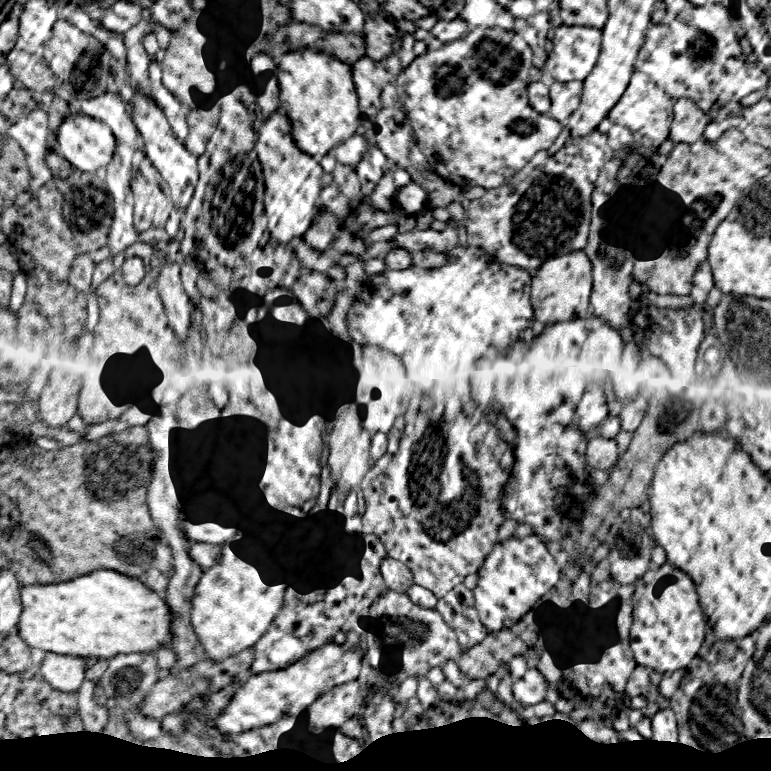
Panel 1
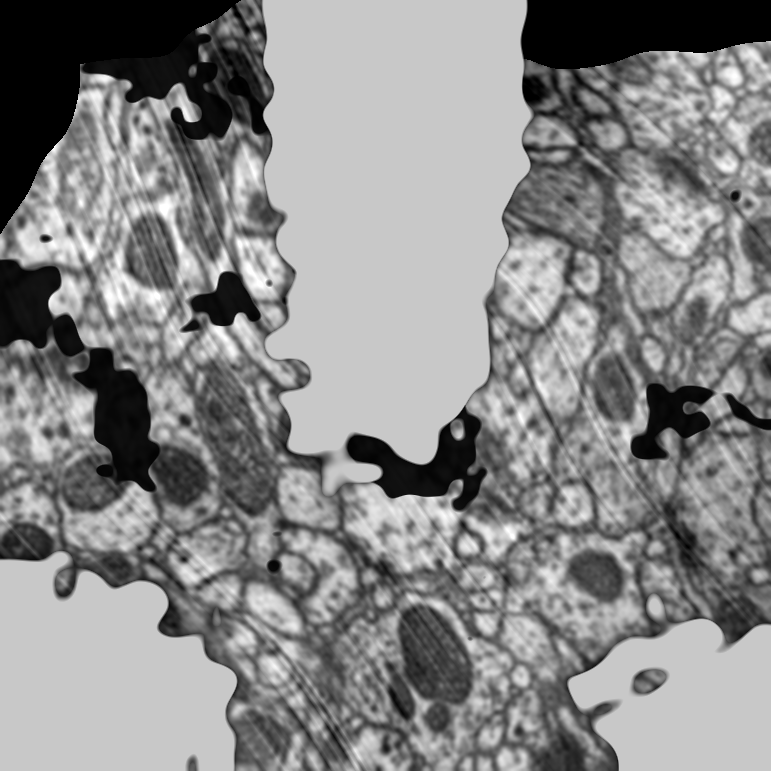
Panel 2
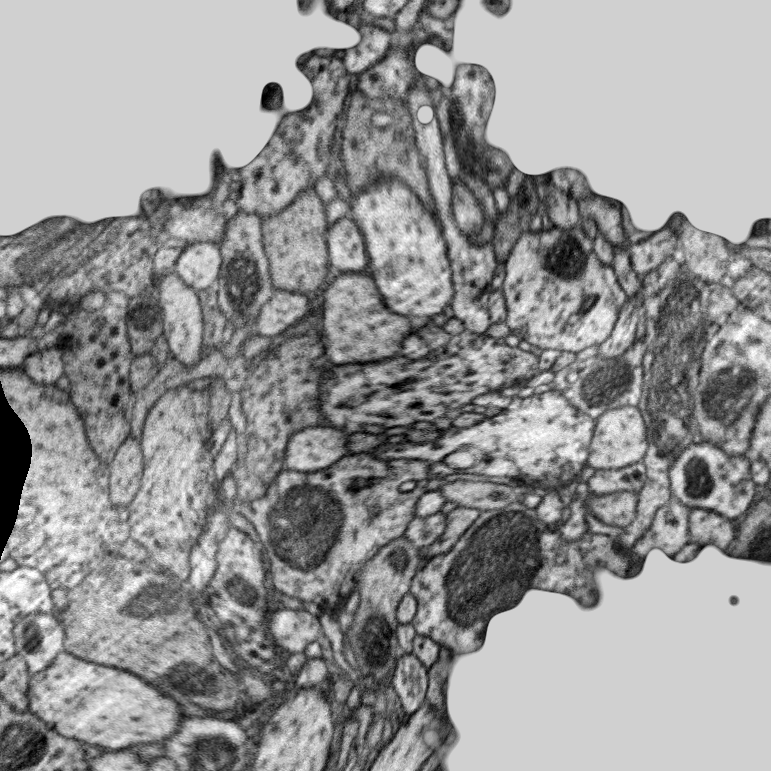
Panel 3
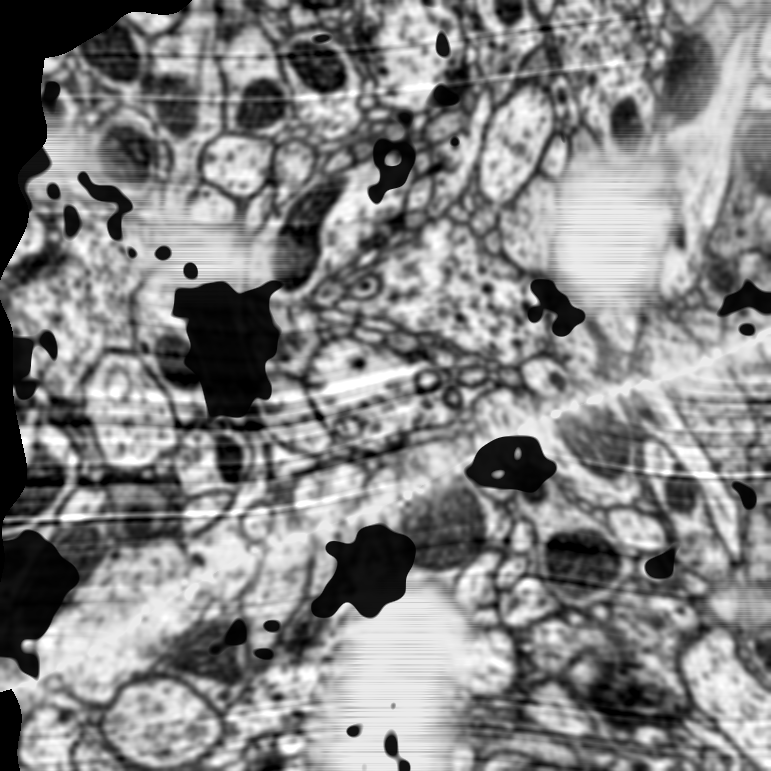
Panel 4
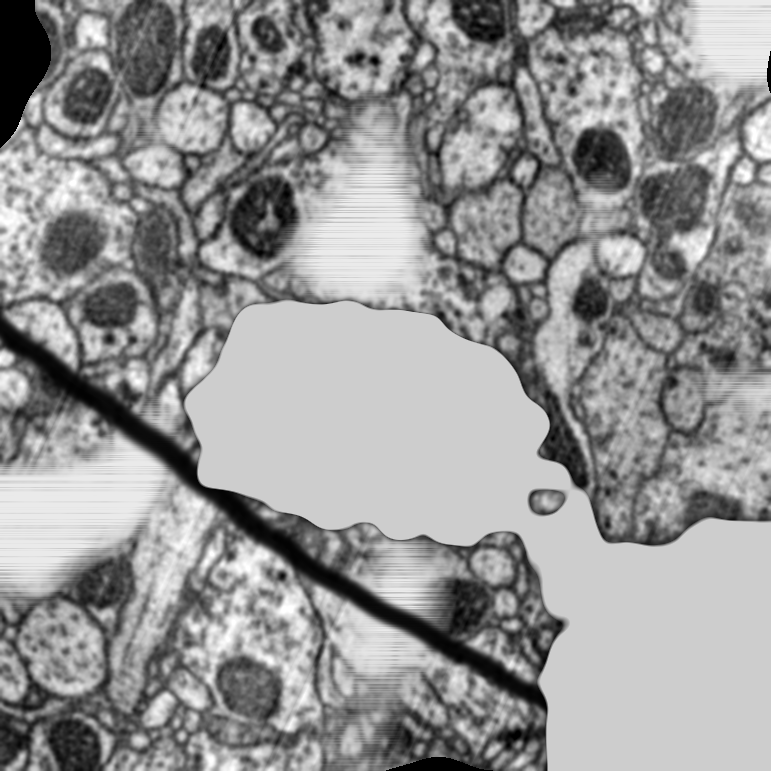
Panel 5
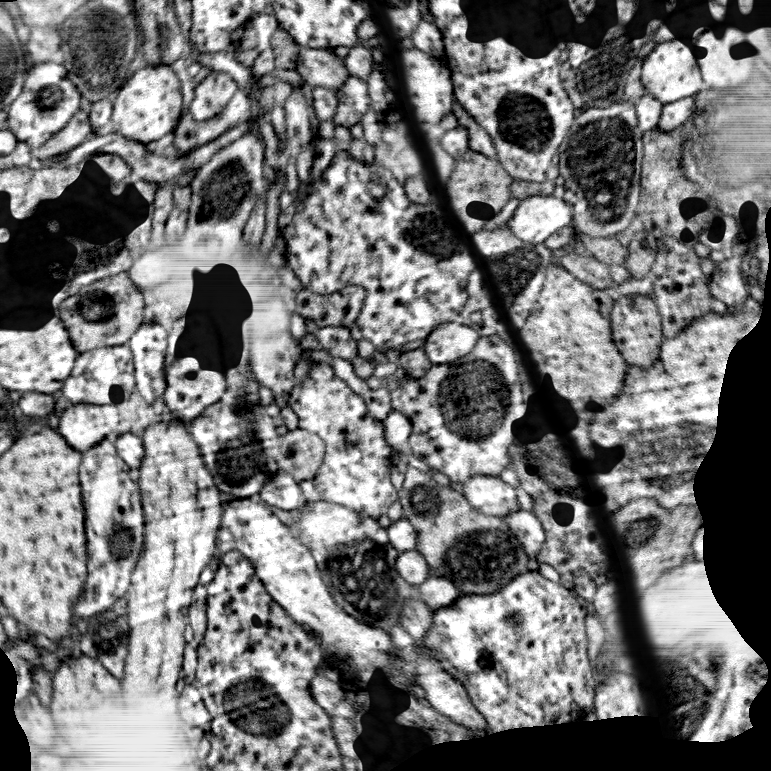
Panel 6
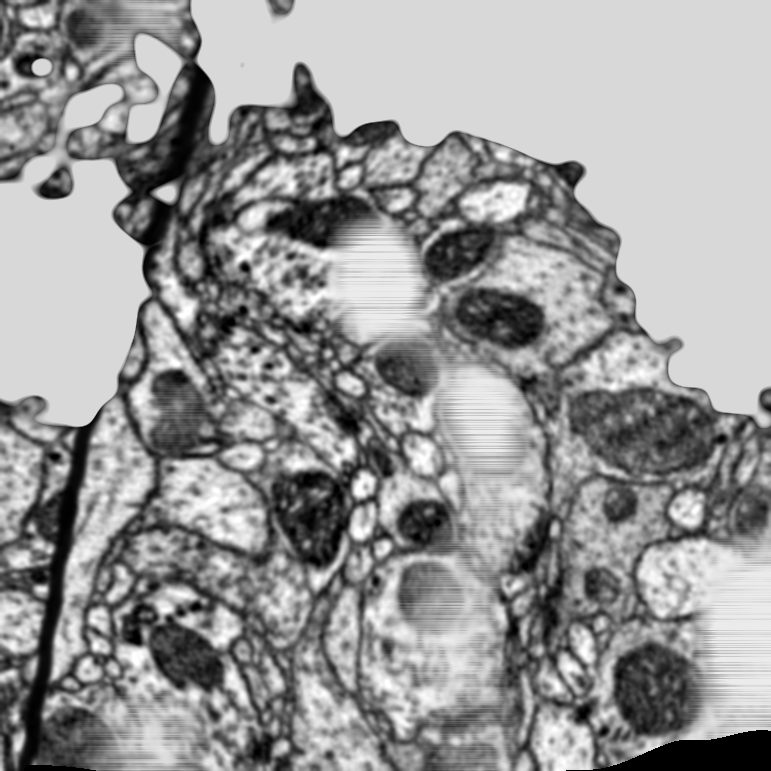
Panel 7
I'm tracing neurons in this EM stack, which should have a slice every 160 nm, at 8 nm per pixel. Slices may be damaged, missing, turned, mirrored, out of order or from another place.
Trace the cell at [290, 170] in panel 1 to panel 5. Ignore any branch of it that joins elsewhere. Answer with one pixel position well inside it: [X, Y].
[487, 224]

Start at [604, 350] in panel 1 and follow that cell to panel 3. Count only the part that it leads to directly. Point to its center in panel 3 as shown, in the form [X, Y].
[618, 509]

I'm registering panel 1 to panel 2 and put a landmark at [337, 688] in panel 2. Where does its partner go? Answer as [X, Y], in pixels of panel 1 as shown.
[541, 483]

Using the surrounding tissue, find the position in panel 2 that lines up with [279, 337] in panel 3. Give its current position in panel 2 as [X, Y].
[628, 377]

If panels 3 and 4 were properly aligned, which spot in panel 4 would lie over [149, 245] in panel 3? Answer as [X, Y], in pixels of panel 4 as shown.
[723, 181]

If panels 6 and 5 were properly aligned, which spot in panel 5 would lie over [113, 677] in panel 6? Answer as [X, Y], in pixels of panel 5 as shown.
[92, 624]

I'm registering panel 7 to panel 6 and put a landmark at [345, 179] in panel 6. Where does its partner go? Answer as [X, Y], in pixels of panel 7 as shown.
[278, 184]

